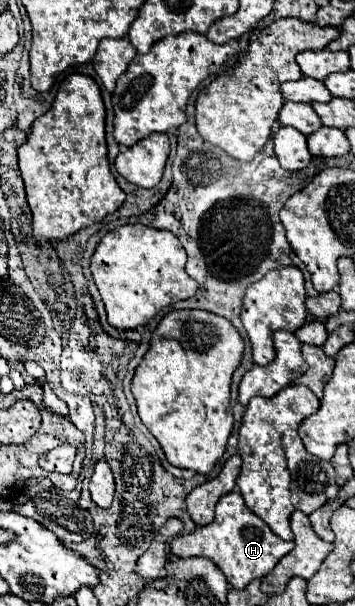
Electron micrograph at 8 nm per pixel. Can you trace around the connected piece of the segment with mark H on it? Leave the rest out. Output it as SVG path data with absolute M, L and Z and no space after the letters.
M230 492L222 496L216 504L216 518L208 526L200 526L186 536L178 536L172 540L170 550L176 556L204 556L210 558L226 576L232 588L244 588L250 580L266 576L278 560L294 548L294 542L286 542L278 538L266 522L262 522L246 504L240 492Z

